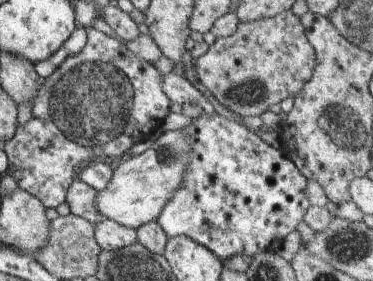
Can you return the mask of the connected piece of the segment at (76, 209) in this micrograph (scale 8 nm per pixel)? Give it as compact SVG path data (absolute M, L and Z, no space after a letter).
M73 180L66 195L70 213L81 216L94 225L105 220L96 206L98 193L98 190L87 185L83 180Z

